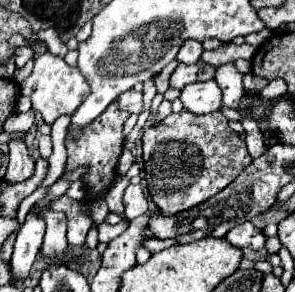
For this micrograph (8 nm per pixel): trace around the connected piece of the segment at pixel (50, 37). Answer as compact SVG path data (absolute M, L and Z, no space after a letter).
M46 29L46 31L40 31L38 33L38 37L42 37L44 41L46 41L46 45L48 45L48 51L52 53L52 55L60 55L60 57L64 57L66 53L68 53L68 47L60 41L60 37L58 37L58 33L56 33L56 29Z

